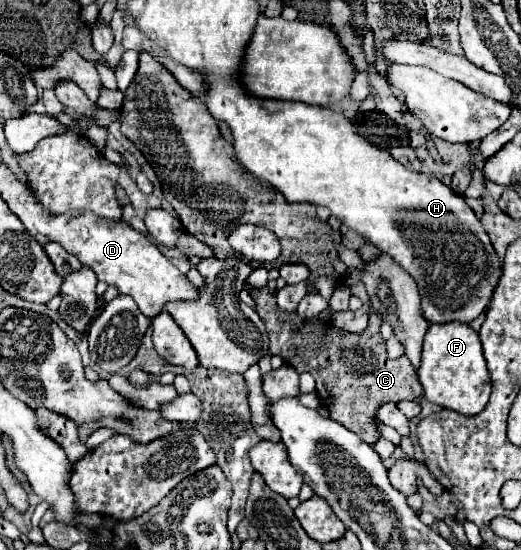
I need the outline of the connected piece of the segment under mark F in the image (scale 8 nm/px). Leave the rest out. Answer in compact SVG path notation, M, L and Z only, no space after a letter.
M462 322L430 324L424 338L422 362L416 374L418 382L424 388L424 398L430 400L432 404L468 416L482 412L484 406L488 404L492 390L490 372L486 368L480 338L468 324Z

